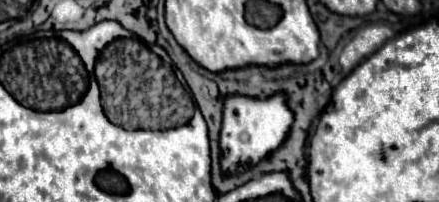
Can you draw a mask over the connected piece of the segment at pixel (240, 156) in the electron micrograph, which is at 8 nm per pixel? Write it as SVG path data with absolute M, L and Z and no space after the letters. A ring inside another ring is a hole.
M285 94L257 100L249 96L227 96L223 108L221 128L221 164L237 164L237 170L245 170L245 164L257 164L271 150L279 148L279 142L291 128L291 110L287 110Z

